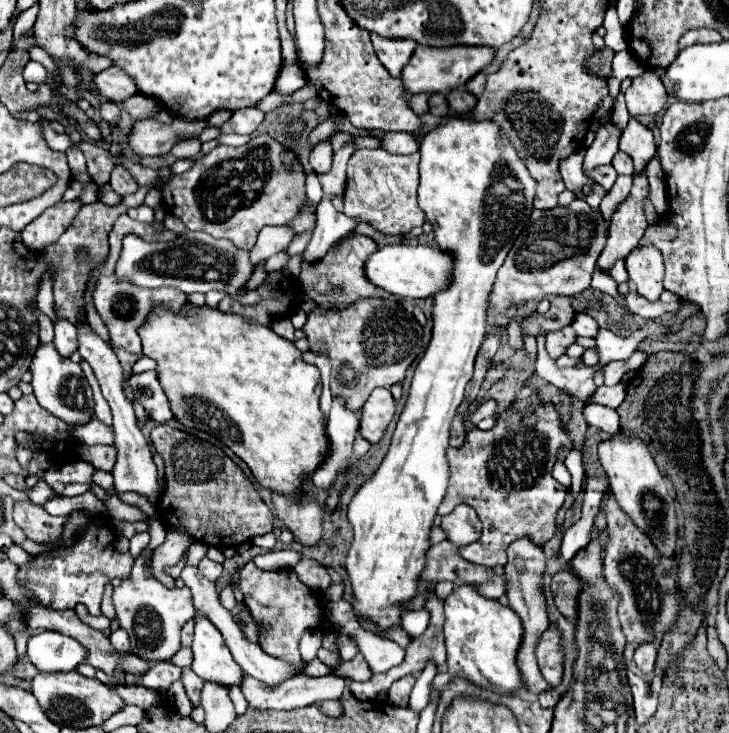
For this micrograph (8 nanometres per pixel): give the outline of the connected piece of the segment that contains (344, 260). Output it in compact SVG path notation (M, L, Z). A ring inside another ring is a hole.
M353 234L343 244L339 244L339 248L335 248L335 250L331 248L327 252L327 256L321 262L317 262L315 266L303 264L303 270L299 276L299 286L313 302L317 302L325 310L347 308L361 298L393 298L389 292L375 288L367 280L367 276L363 276L363 264L367 262L367 256L371 256L371 252L377 252L377 250L379 250L379 246L371 238Z

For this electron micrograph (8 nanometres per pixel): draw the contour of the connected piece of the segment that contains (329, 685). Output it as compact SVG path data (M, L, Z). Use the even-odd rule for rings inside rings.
M245 674L243 684L241 684L241 690L243 690L249 706L255 710L295 710L295 708L303 708L303 706L321 702L321 700L339 700L339 696L343 694L343 688L345 688L345 678L335 676L335 674L323 676L323 678L295 676L295 678L285 680L277 688L267 688L265 684L259 684L259 680L255 680L253 676Z

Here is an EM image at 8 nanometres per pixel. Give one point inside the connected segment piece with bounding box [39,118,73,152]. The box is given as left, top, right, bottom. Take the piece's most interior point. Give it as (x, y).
(55, 141)

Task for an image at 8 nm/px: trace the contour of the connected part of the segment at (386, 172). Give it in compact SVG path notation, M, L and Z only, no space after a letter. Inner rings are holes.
M383 148L357 150L347 166L345 182L345 214L359 218L385 236L405 236L411 228L423 226L425 212L417 206L419 186L419 152L413 156L391 154Z

